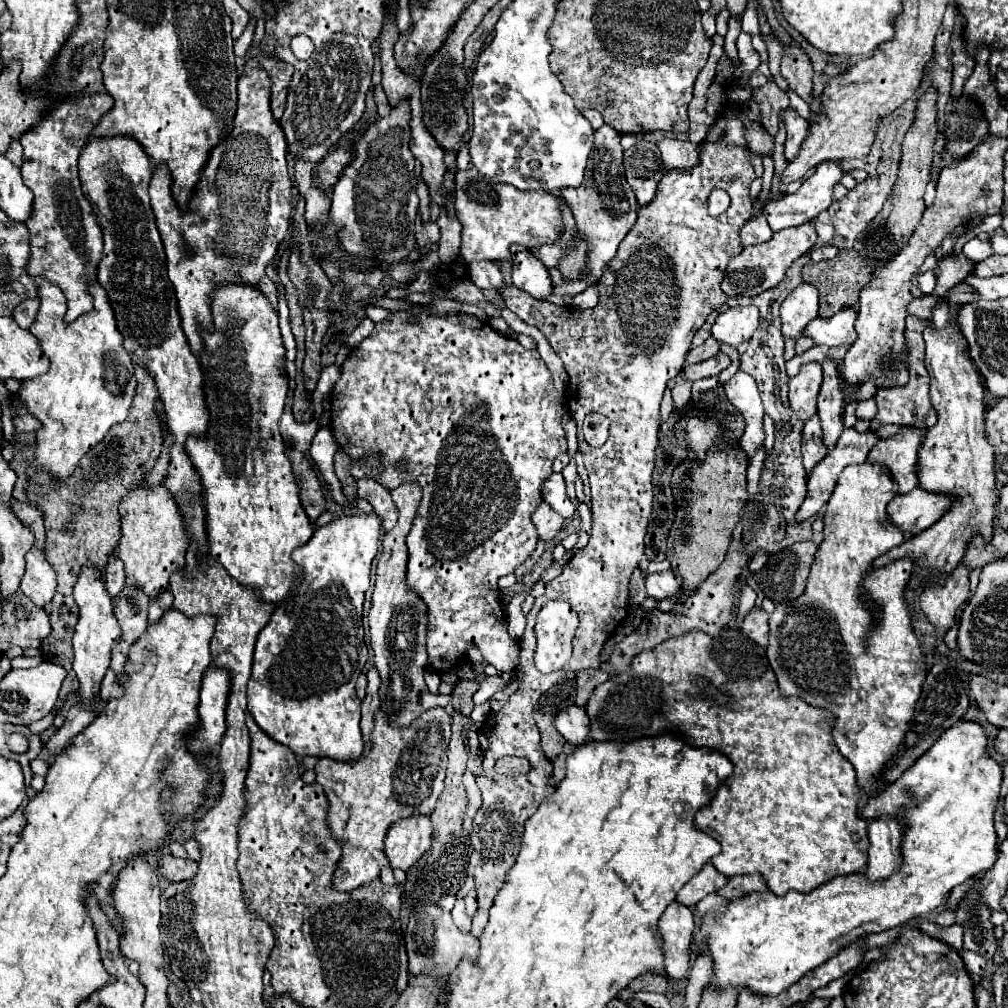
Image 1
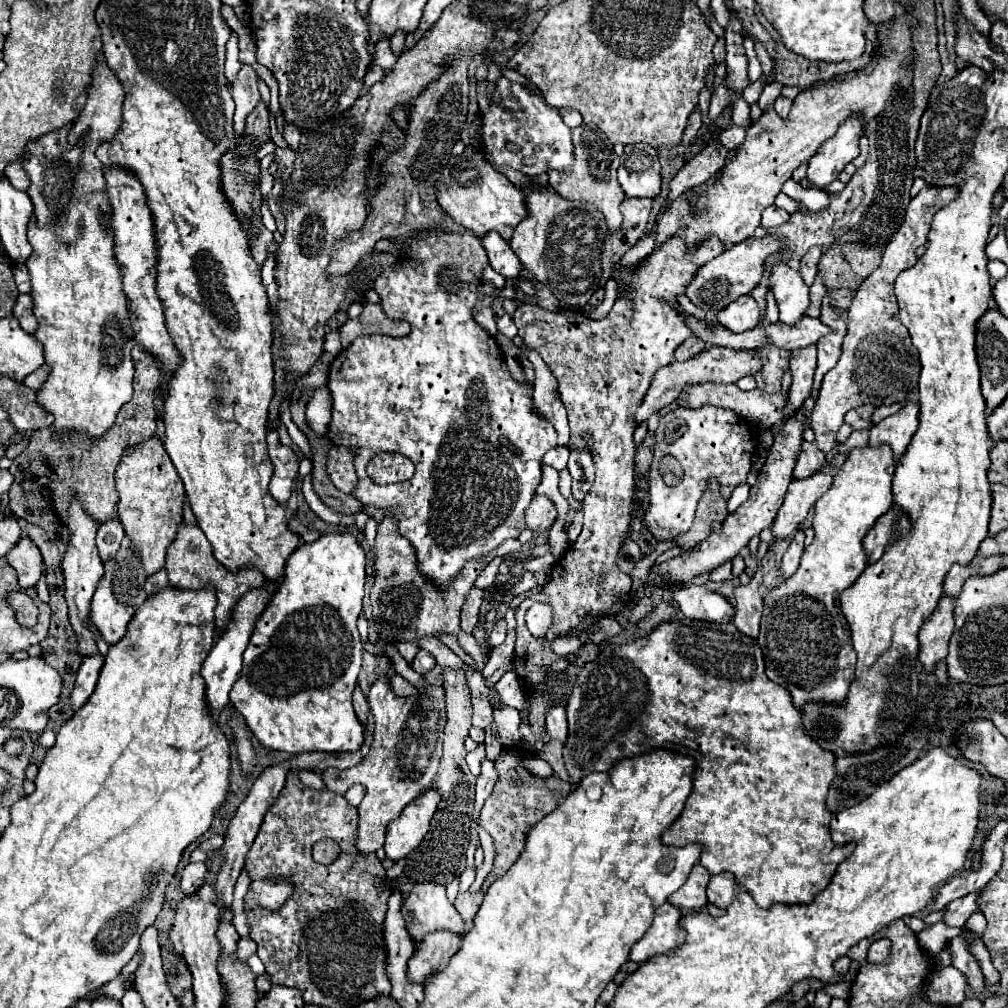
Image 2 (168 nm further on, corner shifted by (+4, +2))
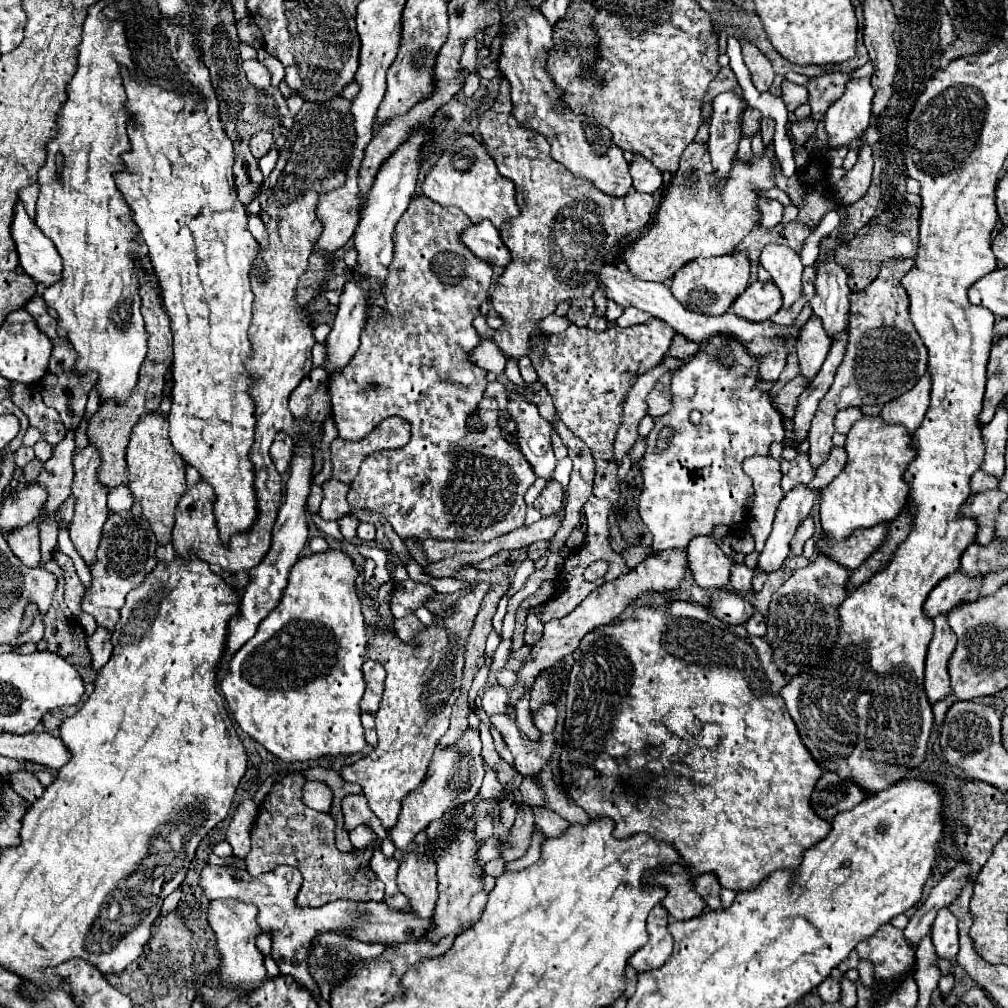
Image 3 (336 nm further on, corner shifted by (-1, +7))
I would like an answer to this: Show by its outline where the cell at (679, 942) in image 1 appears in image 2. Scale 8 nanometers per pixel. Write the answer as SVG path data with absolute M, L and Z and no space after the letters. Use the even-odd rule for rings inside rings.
M663 903L655 909L655 919L641 941L637 941L629 953L629 959L635 963L645 963L655 955L665 955L675 949L685 939L685 933L679 929L681 909Z

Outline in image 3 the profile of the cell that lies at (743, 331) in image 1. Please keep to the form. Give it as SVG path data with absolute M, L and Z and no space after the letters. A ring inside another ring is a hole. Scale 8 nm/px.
M754 282L750 284L730 306L730 310L750 322L762 322L772 318L782 308L782 294L774 284Z

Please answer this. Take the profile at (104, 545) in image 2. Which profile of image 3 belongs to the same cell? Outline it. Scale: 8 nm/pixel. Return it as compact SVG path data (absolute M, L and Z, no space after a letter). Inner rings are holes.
M118 486L116 490L112 490L108 494L108 508L114 514L120 514L120 512L126 512L132 508L132 494L130 494L128 486Z

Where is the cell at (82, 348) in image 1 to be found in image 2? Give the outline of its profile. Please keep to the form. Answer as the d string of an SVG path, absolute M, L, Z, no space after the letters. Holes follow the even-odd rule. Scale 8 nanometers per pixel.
M103 53L97 55L97 69L93 69L91 73L91 85L87 89L87 103L85 107L81 109L79 117L73 121L73 127L69 131L69 143L71 145L79 145L83 141L83 155L79 157L79 171L77 171L77 177L75 177L75 185L73 185L73 199L69 201L69 209L65 209L65 217L61 217L61 221L57 221L57 225L45 225L45 227L39 227L37 225L37 217L31 215L31 221L29 221L29 229L27 229L27 237L29 237L29 243L33 245L33 255L29 257L27 261L27 269L31 273L31 285L33 285L33 299L35 299L35 307L33 307L33 313L39 321L39 329L35 333L35 339L45 347L45 361L51 365L51 373L47 377L47 381L43 383L43 387L37 391L37 403L41 407L45 407L53 417L55 417L55 423L53 427L57 431L61 429L73 429L73 431L79 431L79 433L87 433L87 435L103 435L107 429L113 427L115 423L115 417L119 413L119 409L131 399L133 395L133 373L135 373L135 367L133 367L133 359L131 359L131 347L133 347L133 327L131 327L131 321L129 321L129 313L127 313L127 297L125 297L125 291L123 291L123 285L121 285L121 269L119 269L119 263L115 259L115 251L113 251L113 231L107 223L103 223L103 219L109 219L109 201L107 201L107 193L105 193L105 177L103 177L103 163L97 161L95 157L95 149L103 143L103 141L109 141L115 137L115 131L121 127L121 105L123 105L123 85L121 81L117 81L115 73L105 65L105 57Z

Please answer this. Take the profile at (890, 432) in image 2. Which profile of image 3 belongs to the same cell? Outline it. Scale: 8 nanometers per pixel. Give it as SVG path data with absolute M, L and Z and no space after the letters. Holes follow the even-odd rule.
M926 374L918 380L918 384L912 390L888 402L882 408L880 418L886 424L904 426L910 434L914 434L922 424L922 418L928 410L928 402L930 402L930 376Z

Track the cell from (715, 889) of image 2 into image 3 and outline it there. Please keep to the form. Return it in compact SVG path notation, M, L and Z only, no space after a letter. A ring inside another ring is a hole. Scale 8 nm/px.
M712 872L710 874L700 874L696 876L696 892L700 896L704 896L706 904L712 908L712 910L720 910L722 908L722 902L720 902L720 892L722 892L722 886L718 882L718 876L714 876Z

